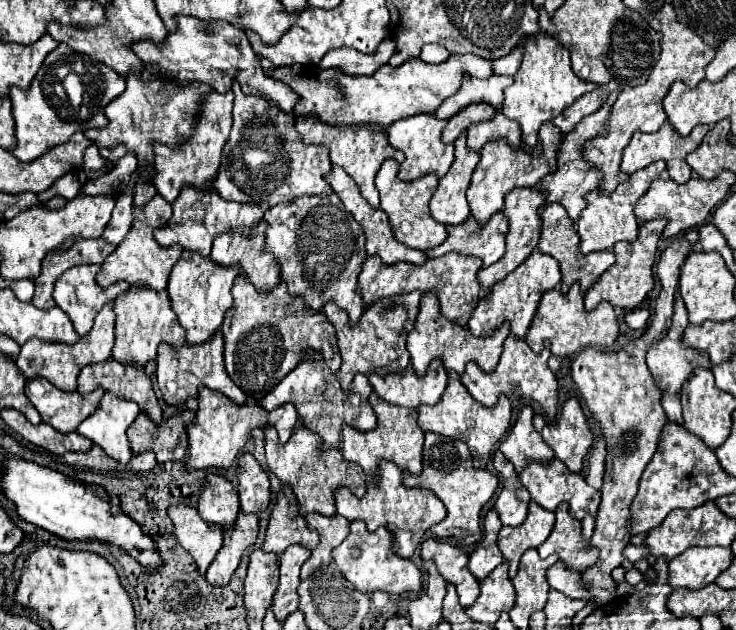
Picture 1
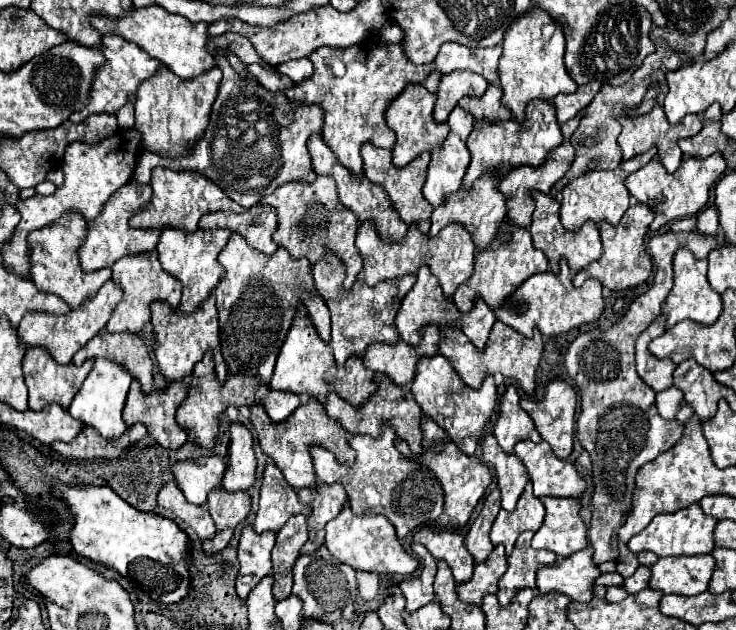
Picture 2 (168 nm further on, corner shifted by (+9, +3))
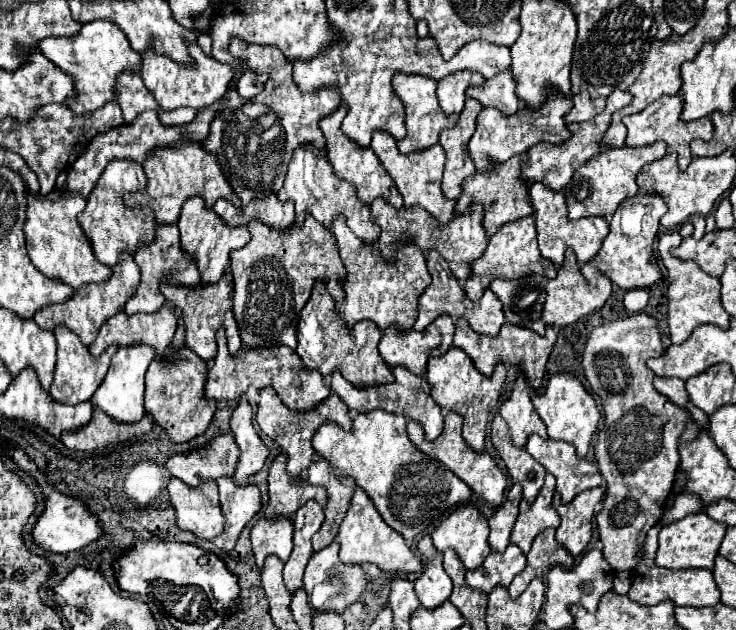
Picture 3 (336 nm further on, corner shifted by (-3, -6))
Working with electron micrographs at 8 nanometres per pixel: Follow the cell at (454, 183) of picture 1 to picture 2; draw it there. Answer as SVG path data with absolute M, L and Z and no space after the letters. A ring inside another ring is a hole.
M456 107L448 117L448 125L450 125L450 135L446 137L446 141L440 149L432 151L432 161L428 165L428 177L426 177L426 183L424 183L424 189L422 189L426 201L432 207L440 207L440 203L446 203L448 195L452 195L460 189L462 177L464 177L466 167L470 163L470 151L466 147L466 141L468 141L468 135L472 133L474 119L462 107Z

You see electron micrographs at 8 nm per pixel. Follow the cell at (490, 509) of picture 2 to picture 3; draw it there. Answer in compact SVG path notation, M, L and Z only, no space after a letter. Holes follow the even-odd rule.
M514 484L508 492L508 496L504 498L504 502L492 512L492 516L488 518L490 524L490 548L504 552L506 546L510 544L510 532L514 528L516 516L518 516L518 506L522 500L522 488L520 484Z

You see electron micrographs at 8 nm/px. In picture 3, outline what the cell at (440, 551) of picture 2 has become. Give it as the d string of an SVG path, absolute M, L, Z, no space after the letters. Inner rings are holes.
M464 504L456 508L432 532L432 540L438 552L454 548L466 570L476 570L490 554L488 522L486 516L476 508L476 504Z

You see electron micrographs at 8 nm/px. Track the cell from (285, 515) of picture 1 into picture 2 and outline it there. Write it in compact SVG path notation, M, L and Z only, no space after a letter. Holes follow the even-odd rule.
M268 463L264 471L264 479L262 479L260 507L256 511L254 531L278 533L280 527L284 527L284 523L292 515L300 515L300 513L308 517L310 507L300 503L296 491L292 491L292 487L286 483L282 471L274 463Z

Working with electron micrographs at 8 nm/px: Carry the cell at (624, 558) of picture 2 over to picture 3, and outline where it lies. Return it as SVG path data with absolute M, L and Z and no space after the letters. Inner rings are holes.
M662 522L656 524L656 528L650 528L646 542L644 542L644 560L638 564L638 568L632 574L632 586L628 596L646 606L660 604L662 600L672 600L676 606L716 606L720 602L720 592L714 582L714 576L710 570L668 570L668 568L658 568L654 564L654 552L658 548L658 534L662 528Z

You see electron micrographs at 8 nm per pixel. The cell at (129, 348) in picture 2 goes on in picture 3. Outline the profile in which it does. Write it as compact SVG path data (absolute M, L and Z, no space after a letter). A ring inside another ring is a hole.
M162 306L158 308L156 312L150 312L150 314L144 314L144 312L136 312L132 316L128 316L124 310L120 310L116 316L104 320L104 324L100 326L100 332L96 336L96 340L90 344L90 352L92 356L100 356L104 352L104 348L108 348L108 344L118 344L118 346L130 346L130 344L138 344L138 342L144 342L144 344L150 344L152 348L156 348L156 354L162 356L166 346L170 346L172 342L172 336L176 332L176 314L174 314L174 308L172 306Z

